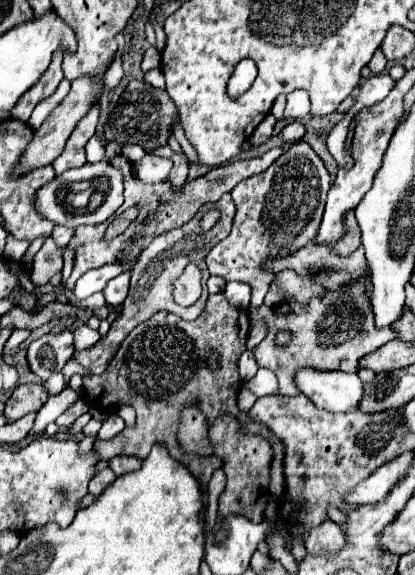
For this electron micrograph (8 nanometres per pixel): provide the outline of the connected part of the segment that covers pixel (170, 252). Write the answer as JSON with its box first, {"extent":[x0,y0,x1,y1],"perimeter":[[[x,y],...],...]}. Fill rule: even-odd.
{"extent":[74,193,234,375],"perimeter":[[[226,193],[226,195],[224,195],[220,201],[216,201],[214,205],[208,203],[204,211],[200,209],[200,211],[194,215],[194,219],[188,221],[186,225],[182,225],[180,229],[172,229],[172,231],[168,231],[168,233],[156,237],[156,239],[142,251],[142,255],[138,257],[136,265],[134,265],[132,271],[130,271],[130,275],[132,275],[130,293],[128,293],[126,303],[124,303],[122,309],[120,309],[122,317],[116,319],[116,321],[110,325],[108,335],[104,335],[98,343],[94,343],[92,347],[88,347],[88,349],[84,349],[84,351],[76,351],[76,353],[74,353],[74,359],[76,359],[84,369],[88,369],[90,373],[100,375],[100,373],[106,371],[108,363],[110,363],[112,357],[116,355],[116,351],[118,351],[120,343],[126,339],[128,331],[132,331],[132,327],[136,327],[136,325],[142,323],[144,319],[150,319],[156,311],[170,311],[170,313],[176,313],[178,317],[182,317],[182,319],[186,319],[186,321],[194,321],[194,319],[204,311],[204,305],[206,305],[206,299],[208,299],[206,281],[208,281],[210,273],[208,273],[208,269],[206,269],[204,255],[206,255],[220,239],[224,239],[224,237],[228,235],[228,231],[230,231],[230,227],[232,227],[232,219],[234,219],[234,203],[232,203],[230,193]],[[210,209],[220,211],[220,219],[216,221],[216,225],[214,225],[210,231],[204,231],[204,229],[200,227],[200,219],[202,219],[202,215],[204,215],[206,211],[210,211]],[[188,263],[196,263],[196,265],[202,269],[202,295],[200,295],[200,299],[198,299],[194,305],[190,305],[190,307],[180,307],[180,305],[174,301],[172,291],[174,291],[176,279],[182,275],[182,271],[184,271],[184,267],[186,267]]]}

